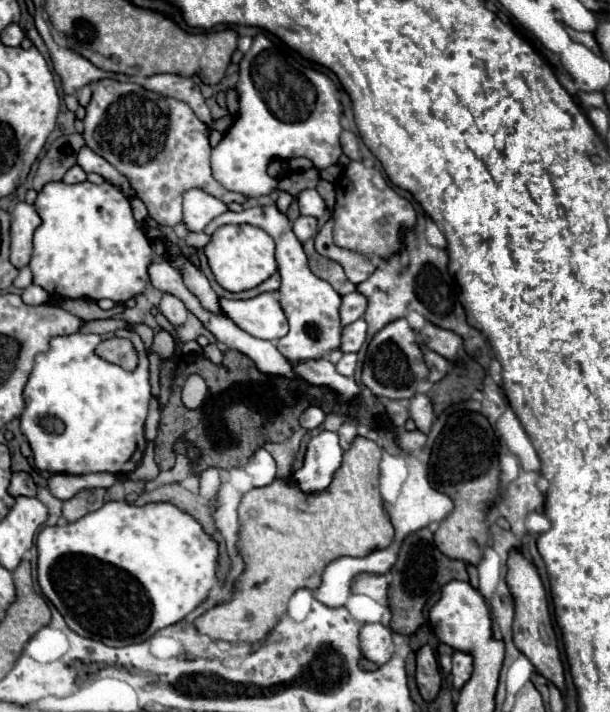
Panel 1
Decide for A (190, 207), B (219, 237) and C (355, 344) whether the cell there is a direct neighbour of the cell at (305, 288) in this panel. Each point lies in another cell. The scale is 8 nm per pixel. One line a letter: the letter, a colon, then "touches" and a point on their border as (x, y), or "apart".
A: touches (214, 218)
B: touches (257, 227)
C: touches (341, 337)

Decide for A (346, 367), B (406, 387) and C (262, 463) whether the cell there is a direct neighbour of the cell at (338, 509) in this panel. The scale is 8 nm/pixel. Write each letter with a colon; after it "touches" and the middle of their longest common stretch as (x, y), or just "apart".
A: apart
B: apart
C: touches (264, 486)

